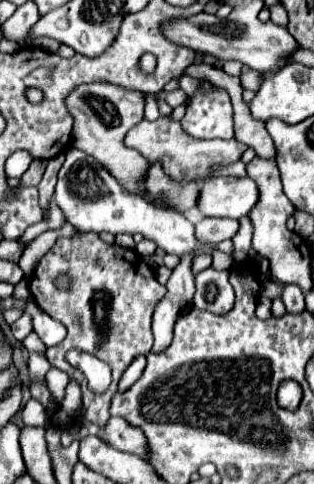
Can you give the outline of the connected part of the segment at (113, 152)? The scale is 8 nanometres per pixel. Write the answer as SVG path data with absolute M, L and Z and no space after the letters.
M81 84L79 88L75 88L71 92L71 96L67 96L67 108L71 108L71 114L75 116L75 128L73 128L73 134L71 134L71 144L77 148L77 150L83 150L85 154L93 156L99 164L103 164L103 168L109 170L109 174L123 186L125 192L133 194L133 196L141 196L143 200L155 204L155 206L161 206L161 208L169 208L169 206L163 206L161 200L157 198L151 198L151 194L147 194L147 190L143 188L143 180L147 180L147 172L149 172L149 162L135 150L129 150L125 144L123 144L123 138L125 134L143 120L143 108L145 108L145 98L141 92L127 92L125 88L115 88L113 84Z

